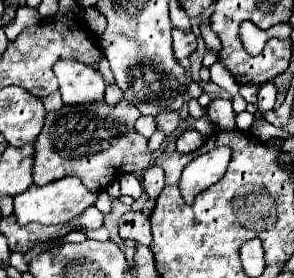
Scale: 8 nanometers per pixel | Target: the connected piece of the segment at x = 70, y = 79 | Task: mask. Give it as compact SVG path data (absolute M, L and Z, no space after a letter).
M76 60L54 64L64 104L98 104L104 98L102 74Z

